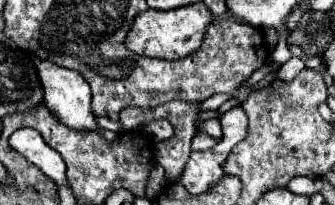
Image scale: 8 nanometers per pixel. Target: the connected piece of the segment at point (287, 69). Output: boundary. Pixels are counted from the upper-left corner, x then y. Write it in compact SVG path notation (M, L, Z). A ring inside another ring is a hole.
M293 56L289 62L285 62L285 64L279 68L277 78L279 78L279 80L293 80L303 68L305 68L305 60L299 58L299 56Z

